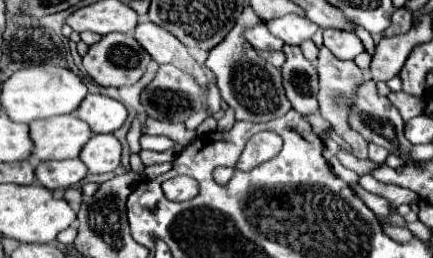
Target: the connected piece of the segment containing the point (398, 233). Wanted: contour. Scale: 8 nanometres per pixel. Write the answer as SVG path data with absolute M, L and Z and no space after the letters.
M384 224L384 232L386 232L390 238L394 238L394 242L408 242L410 236L412 236L408 228L392 228L392 226L388 226L388 224Z

